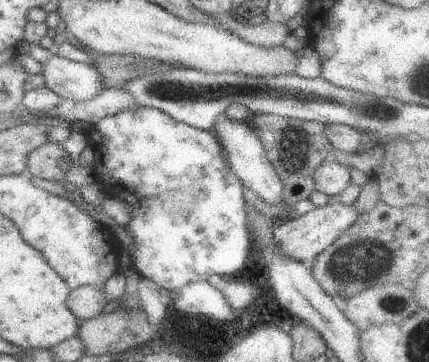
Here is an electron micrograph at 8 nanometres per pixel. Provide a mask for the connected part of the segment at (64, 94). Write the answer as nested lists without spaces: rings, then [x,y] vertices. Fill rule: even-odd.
[[[54,55],[40,65],[44,86],[59,98],[88,100],[104,89],[102,80],[96,76],[94,68],[86,63],[71,62]]]

